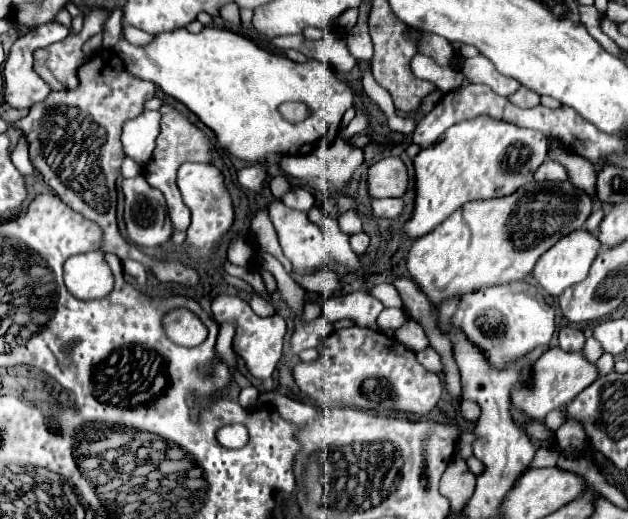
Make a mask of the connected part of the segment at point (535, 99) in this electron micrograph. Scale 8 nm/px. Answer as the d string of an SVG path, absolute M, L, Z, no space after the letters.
M521 86L521 90L517 90L509 100L511 100L515 106L519 106L519 108L535 108L535 106L541 104L539 94L535 94L535 92L531 92L531 90L523 88L523 86Z

